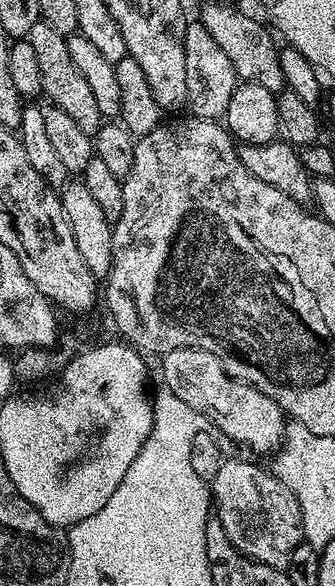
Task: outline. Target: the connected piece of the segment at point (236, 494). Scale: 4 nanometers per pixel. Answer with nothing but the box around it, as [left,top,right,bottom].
[209,457,303,570]

